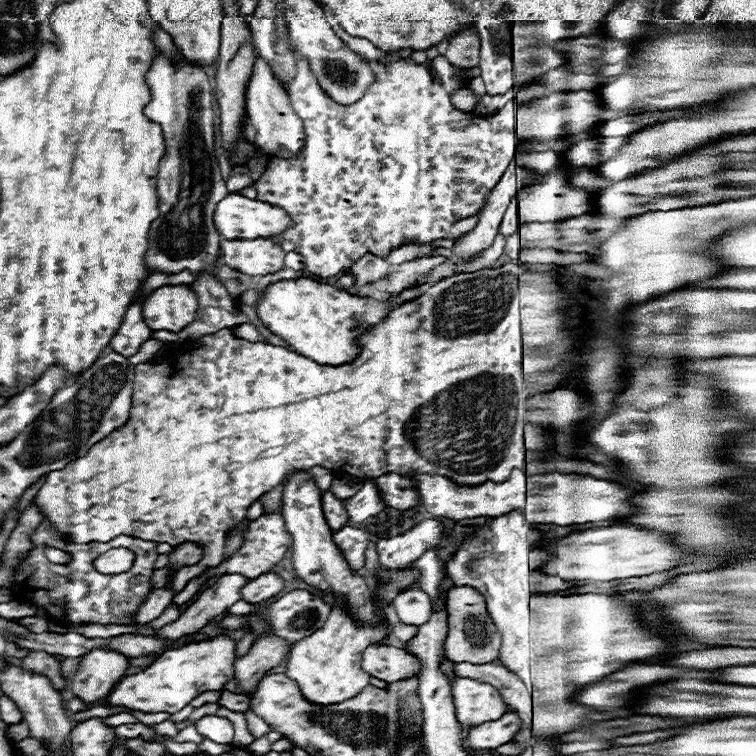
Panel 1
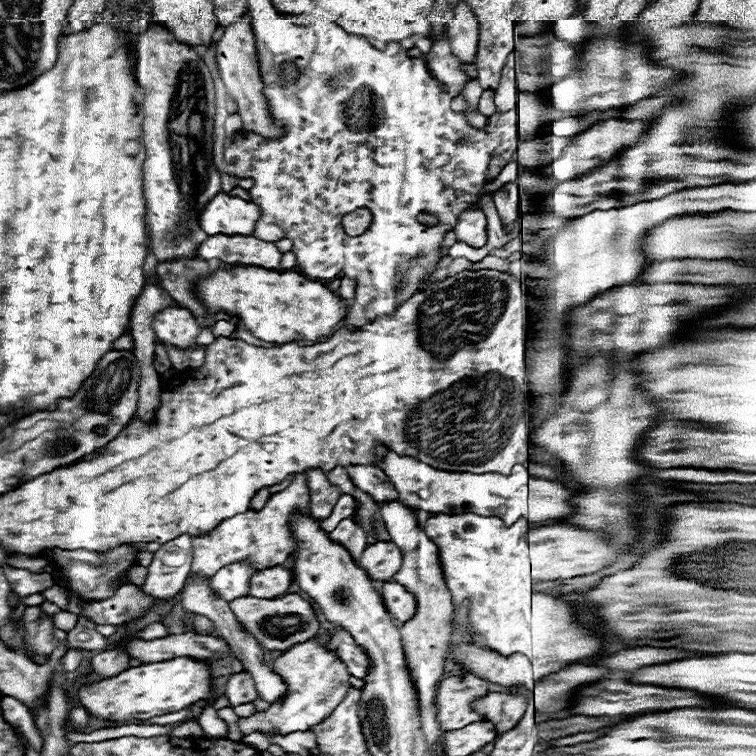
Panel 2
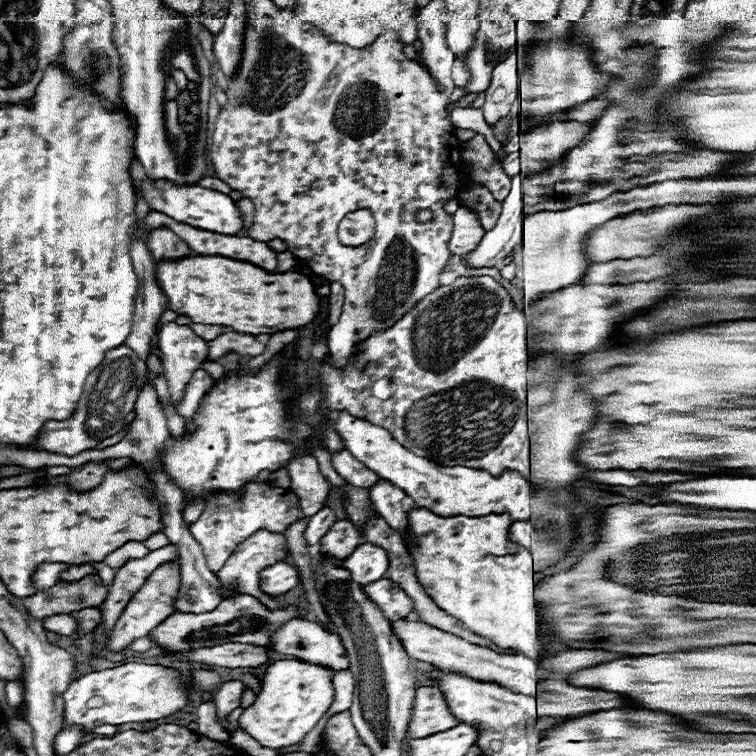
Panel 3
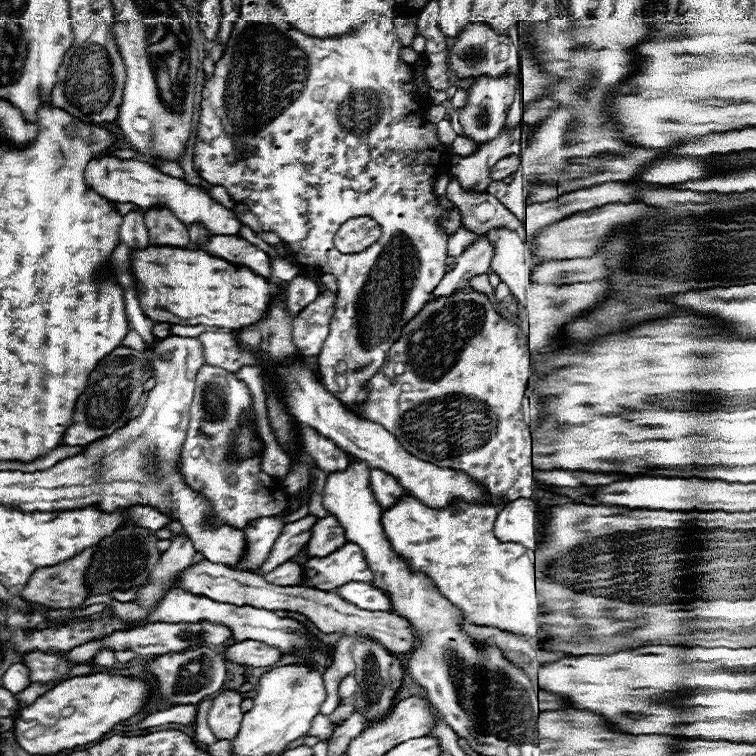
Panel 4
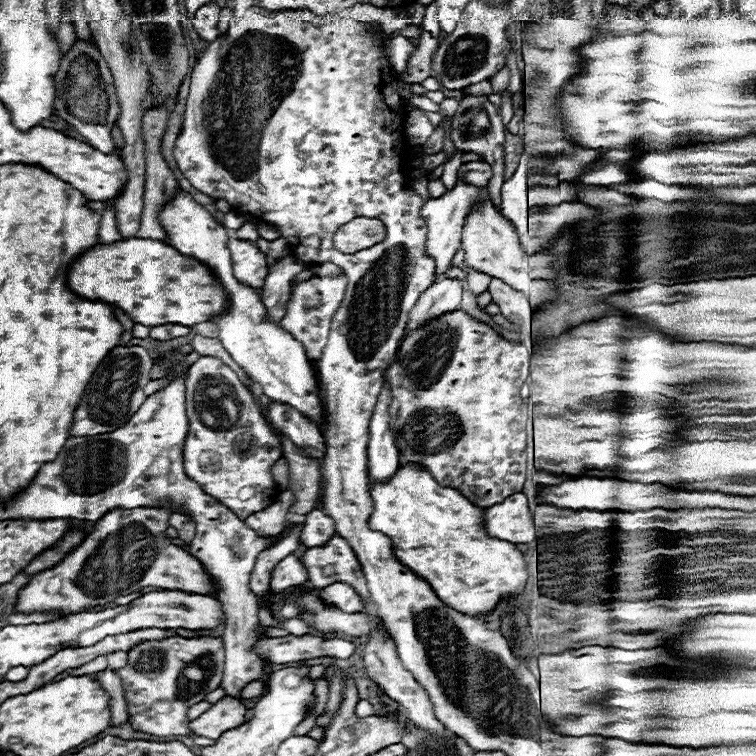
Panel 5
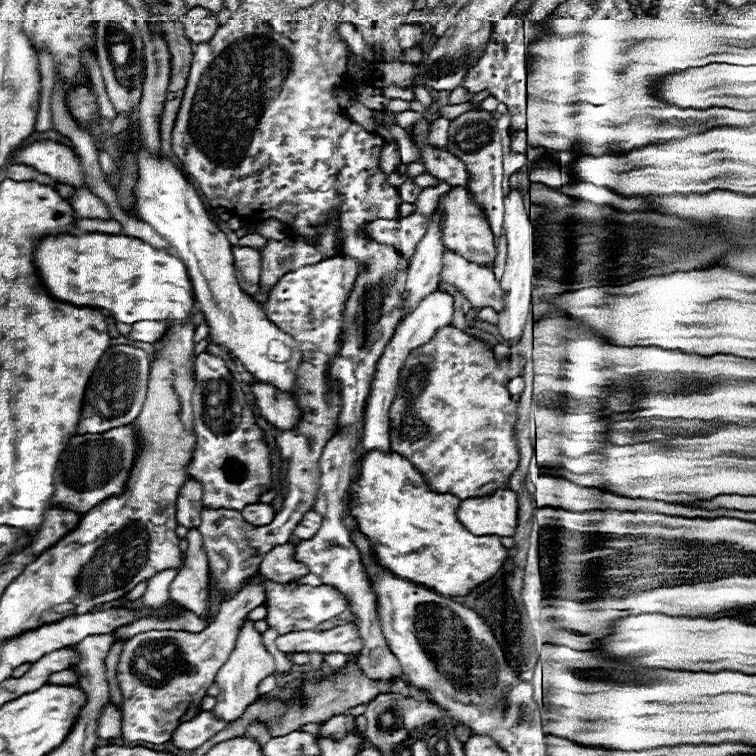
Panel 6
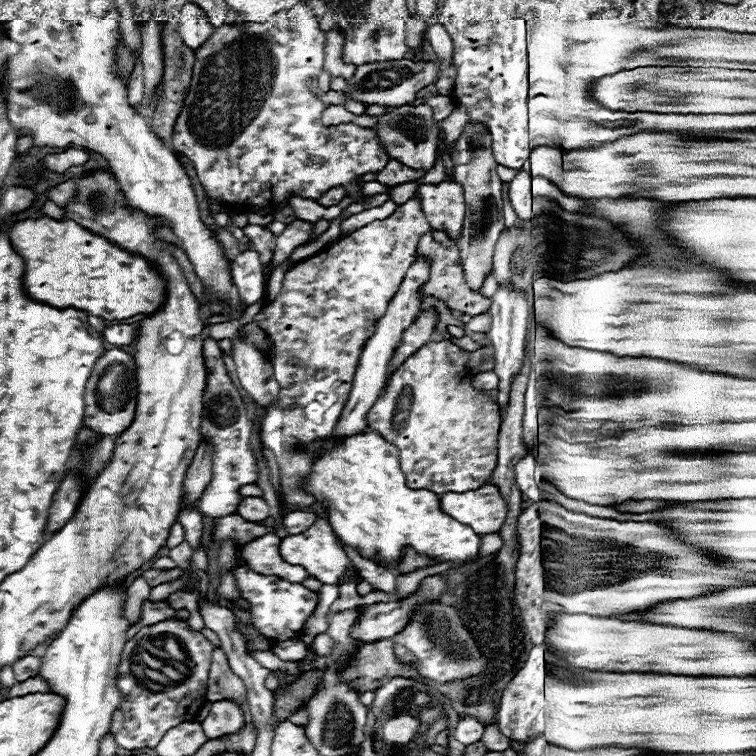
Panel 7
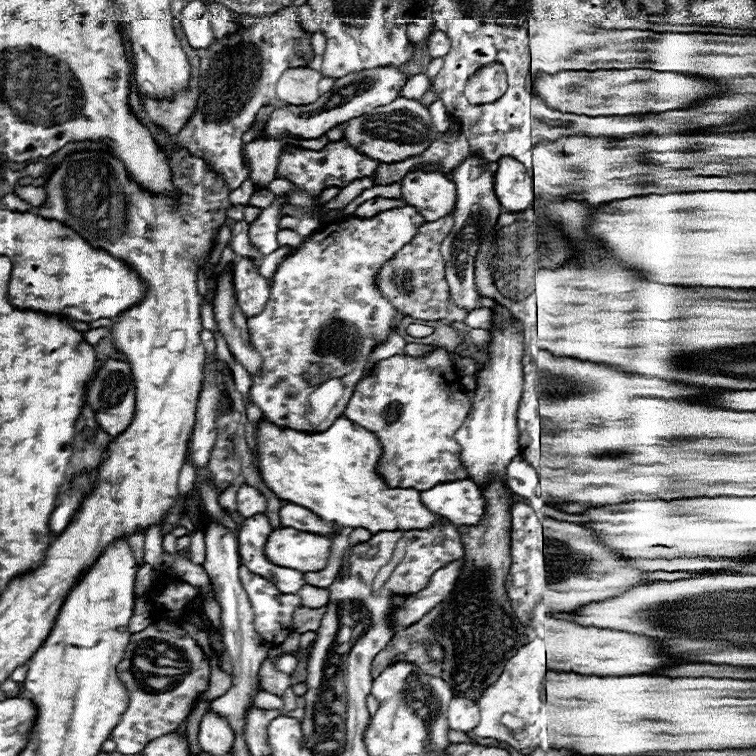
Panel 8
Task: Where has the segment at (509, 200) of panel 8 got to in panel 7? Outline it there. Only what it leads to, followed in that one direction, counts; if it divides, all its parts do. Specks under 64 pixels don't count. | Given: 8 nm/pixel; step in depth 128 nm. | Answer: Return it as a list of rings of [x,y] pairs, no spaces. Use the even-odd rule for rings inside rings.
[[[522,170],[512,182],[510,182],[510,202],[520,216],[520,220],[532,218],[532,194],[530,194],[530,172]]]

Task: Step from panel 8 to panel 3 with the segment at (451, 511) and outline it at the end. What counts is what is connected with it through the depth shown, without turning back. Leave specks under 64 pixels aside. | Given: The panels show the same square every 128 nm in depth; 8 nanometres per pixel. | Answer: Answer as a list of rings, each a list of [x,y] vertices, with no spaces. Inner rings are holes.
[[[516,520],[516,522],[512,522],[512,528],[510,528],[512,540],[516,540],[518,544],[524,544],[524,548],[528,548],[528,550],[530,550],[532,532],[534,532],[534,526],[532,526],[530,520]]]

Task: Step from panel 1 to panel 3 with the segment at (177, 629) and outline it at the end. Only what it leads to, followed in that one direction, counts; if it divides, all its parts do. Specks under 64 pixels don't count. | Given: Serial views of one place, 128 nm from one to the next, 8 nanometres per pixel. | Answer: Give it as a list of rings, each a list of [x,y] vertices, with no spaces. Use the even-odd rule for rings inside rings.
[[[256,532],[248,540],[244,540],[244,544],[240,544],[240,548],[236,548],[236,552],[232,552],[232,556],[226,560],[224,568],[220,568],[220,572],[216,572],[216,576],[224,588],[228,588],[228,590],[236,588],[242,594],[256,596],[270,610],[274,610],[280,603],[277,599],[260,592],[260,572],[268,564],[282,562],[286,558],[286,550],[288,550],[288,546],[286,546],[284,536],[272,534],[272,532]]]

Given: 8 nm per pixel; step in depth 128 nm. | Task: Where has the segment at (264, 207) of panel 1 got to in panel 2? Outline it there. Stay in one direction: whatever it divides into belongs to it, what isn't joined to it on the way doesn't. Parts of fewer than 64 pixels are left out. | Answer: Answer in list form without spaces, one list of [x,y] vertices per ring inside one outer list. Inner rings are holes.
[[[220,194],[212,198],[200,214],[200,228],[204,228],[204,232],[208,232],[210,236],[252,236],[258,218],[260,206],[256,206],[254,202]]]

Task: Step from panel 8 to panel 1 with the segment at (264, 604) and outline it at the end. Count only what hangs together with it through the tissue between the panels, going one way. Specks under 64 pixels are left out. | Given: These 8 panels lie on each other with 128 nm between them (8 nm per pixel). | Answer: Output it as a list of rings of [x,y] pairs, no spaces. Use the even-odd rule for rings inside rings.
[[[412,588],[408,592],[402,592],[400,596],[396,596],[392,606],[396,608],[400,622],[410,624],[410,626],[422,626],[432,616],[432,600],[420,588]]]

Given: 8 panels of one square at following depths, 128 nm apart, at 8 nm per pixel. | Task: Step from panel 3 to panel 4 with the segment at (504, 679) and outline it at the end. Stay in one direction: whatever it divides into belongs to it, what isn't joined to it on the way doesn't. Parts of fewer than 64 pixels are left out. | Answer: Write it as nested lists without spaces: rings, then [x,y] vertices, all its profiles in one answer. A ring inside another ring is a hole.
[[[202,560],[200,564],[192,564],[188,570],[184,570],[178,584],[180,588],[198,596],[206,596],[214,602],[226,602],[234,606],[254,606],[254,608],[266,608],[266,610],[300,612],[306,618],[310,618],[310,622],[314,622],[314,626],[324,634],[344,632],[352,636],[360,632],[364,636],[380,640],[390,652],[396,652],[396,654],[410,654],[416,646],[416,636],[406,618],[392,612],[360,610],[354,604],[344,602],[338,594],[324,592],[312,586],[274,586],[274,584],[268,584],[260,574],[232,570],[224,564],[212,564],[208,560]]]

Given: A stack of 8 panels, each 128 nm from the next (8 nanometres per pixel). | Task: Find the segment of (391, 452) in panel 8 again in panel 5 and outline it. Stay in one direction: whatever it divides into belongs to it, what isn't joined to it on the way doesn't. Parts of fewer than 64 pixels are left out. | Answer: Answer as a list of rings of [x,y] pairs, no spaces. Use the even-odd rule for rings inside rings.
[[[460,308],[454,310],[454,312],[446,312],[440,318],[436,318],[432,322],[420,326],[420,342],[404,342],[402,348],[400,348],[400,352],[396,354],[394,362],[390,364],[390,368],[384,372],[384,378],[388,380],[390,392],[392,392],[392,400],[390,400],[390,406],[388,406],[390,428],[398,436],[400,422],[402,422],[402,440],[398,440],[398,442],[402,446],[402,452],[408,454],[404,458],[408,462],[422,464],[440,486],[454,488],[454,490],[462,492],[472,504],[482,506],[482,508],[500,504],[500,502],[504,502],[504,498],[512,496],[516,492],[522,492],[524,482],[526,482],[526,458],[528,458],[526,456],[526,420],[528,420],[528,414],[526,414],[526,400],[522,400],[518,392],[520,392],[522,384],[526,382],[526,378],[530,374],[530,354],[532,354],[532,350],[526,348],[524,344],[504,340],[500,334],[496,334],[492,330],[492,326],[488,326],[484,322],[478,322],[476,318],[468,316]]]

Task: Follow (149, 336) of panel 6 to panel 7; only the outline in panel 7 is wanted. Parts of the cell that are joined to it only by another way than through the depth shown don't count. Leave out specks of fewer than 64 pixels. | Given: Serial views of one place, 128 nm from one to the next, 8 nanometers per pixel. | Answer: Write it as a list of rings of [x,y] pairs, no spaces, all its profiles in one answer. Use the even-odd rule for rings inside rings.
[[[138,322],[136,324],[112,324],[104,330],[104,340],[112,342],[116,346],[132,344],[138,334]]]

